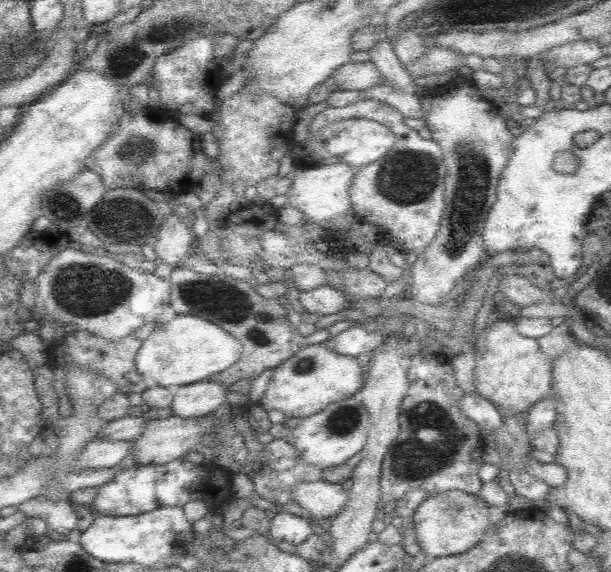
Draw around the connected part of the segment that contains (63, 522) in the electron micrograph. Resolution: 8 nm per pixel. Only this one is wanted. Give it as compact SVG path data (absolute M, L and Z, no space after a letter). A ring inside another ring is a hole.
M36 496L18 508L18 511L30 518L42 518L47 524L47 529L65 536L77 527L79 521L68 498L44 500Z

